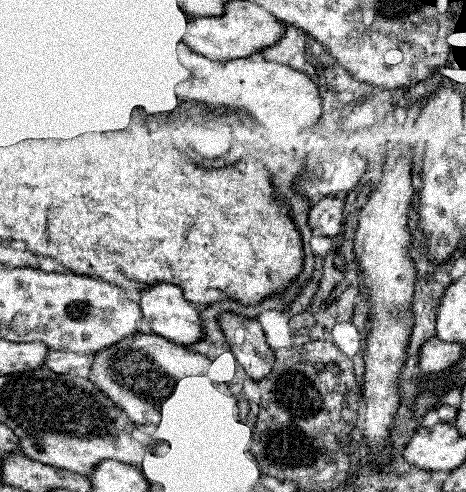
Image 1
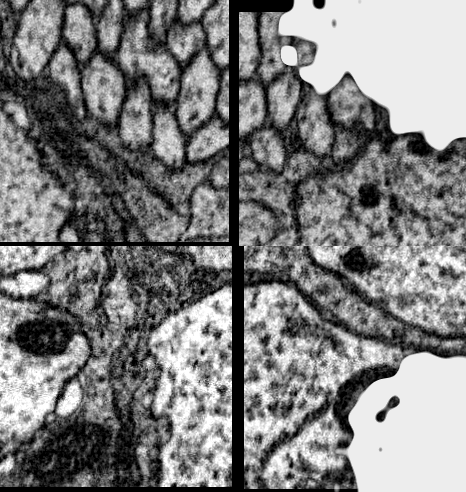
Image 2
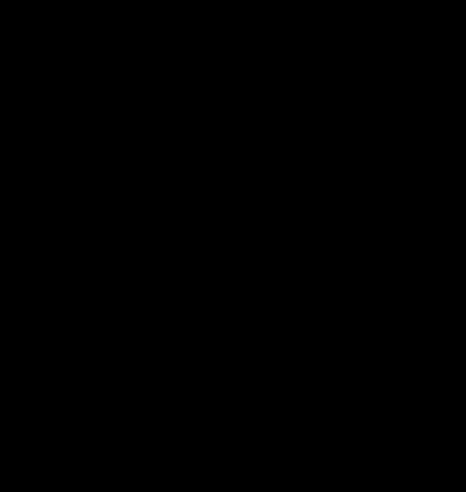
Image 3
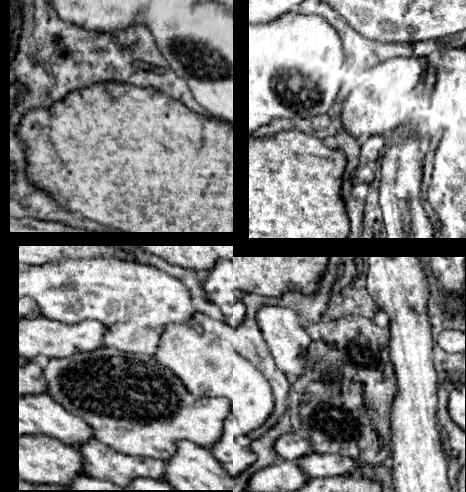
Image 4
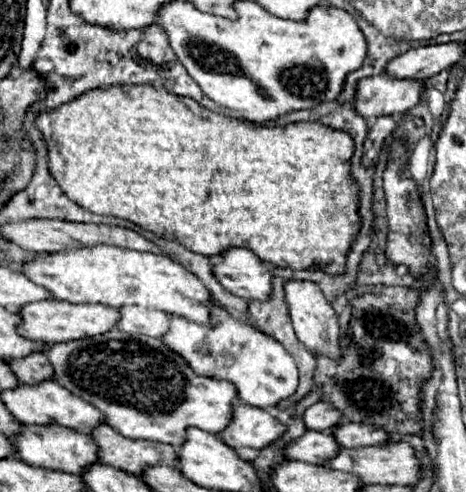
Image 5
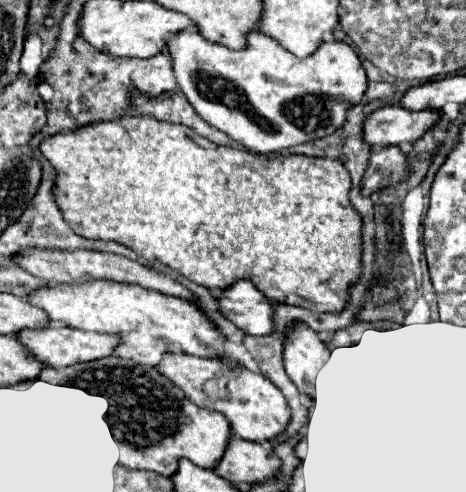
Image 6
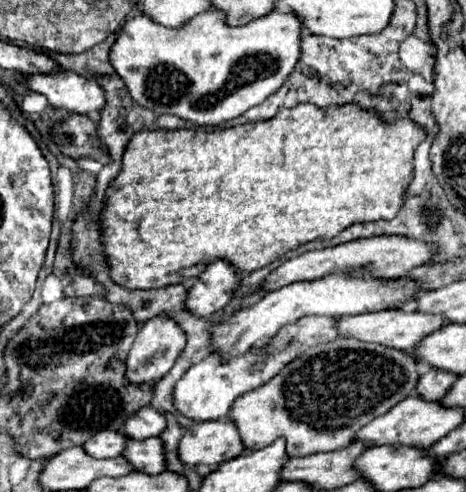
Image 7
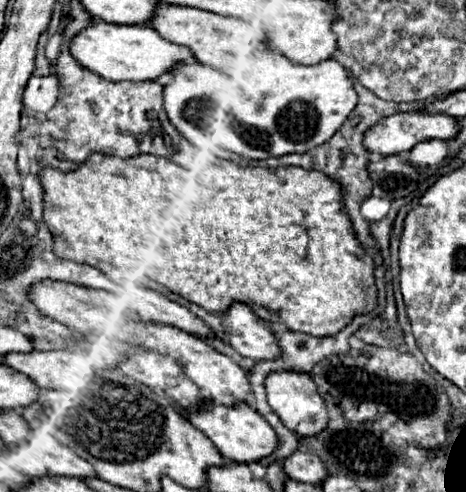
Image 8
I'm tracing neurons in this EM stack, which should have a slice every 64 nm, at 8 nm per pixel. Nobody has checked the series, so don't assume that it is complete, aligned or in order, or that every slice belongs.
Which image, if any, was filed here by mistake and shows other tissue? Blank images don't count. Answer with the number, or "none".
2

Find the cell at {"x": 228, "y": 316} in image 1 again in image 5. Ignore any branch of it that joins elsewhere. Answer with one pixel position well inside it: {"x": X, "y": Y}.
{"x": 315, "y": 324}

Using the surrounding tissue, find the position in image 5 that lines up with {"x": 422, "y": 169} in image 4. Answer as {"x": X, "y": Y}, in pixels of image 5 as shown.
{"x": 423, "y": 155}

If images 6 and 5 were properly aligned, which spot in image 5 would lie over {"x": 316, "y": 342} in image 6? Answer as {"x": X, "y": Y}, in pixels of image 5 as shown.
{"x": 328, "y": 310}

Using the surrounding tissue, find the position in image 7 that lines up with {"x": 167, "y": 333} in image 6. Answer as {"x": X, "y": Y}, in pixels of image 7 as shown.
{"x": 306, "y": 311}

